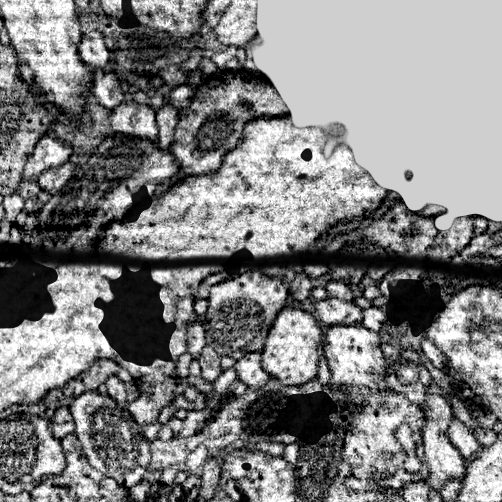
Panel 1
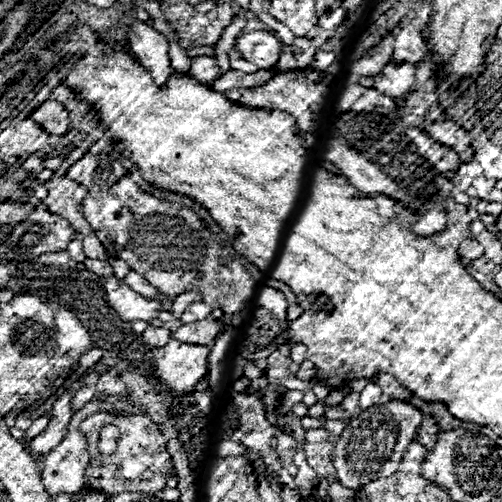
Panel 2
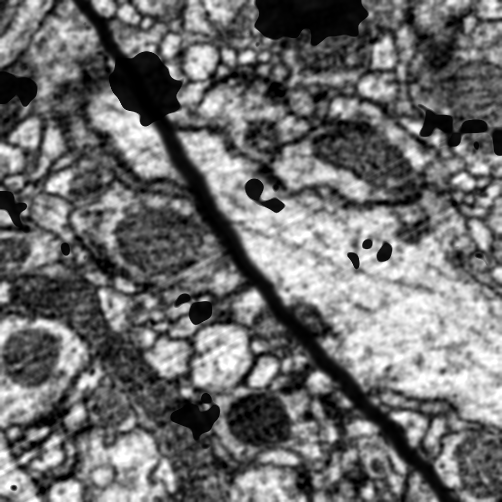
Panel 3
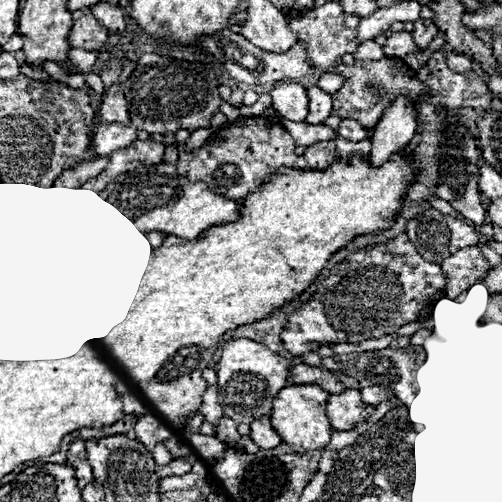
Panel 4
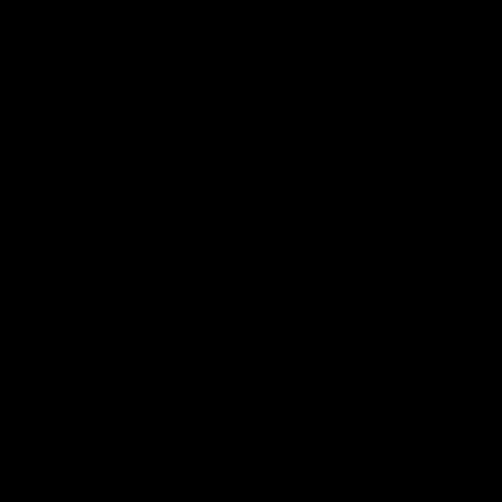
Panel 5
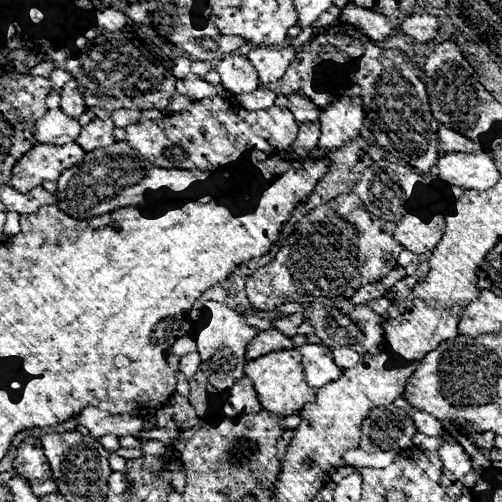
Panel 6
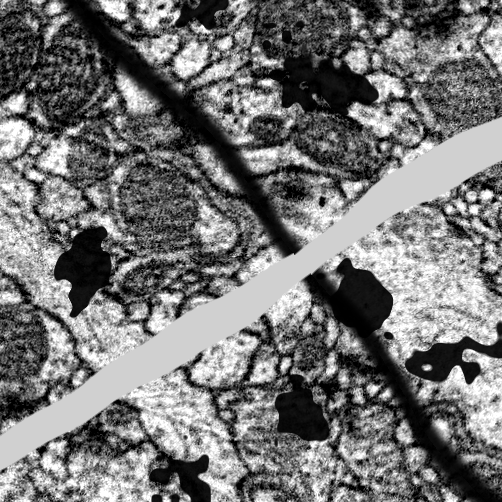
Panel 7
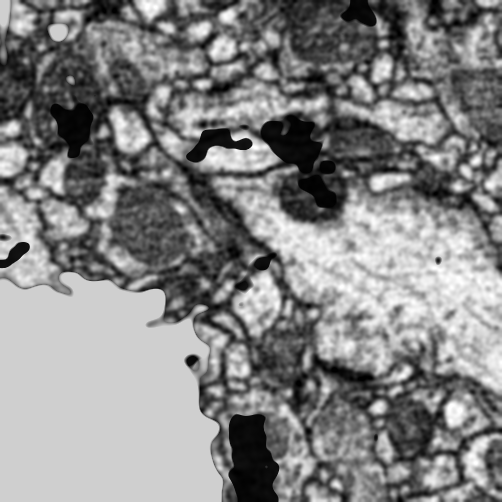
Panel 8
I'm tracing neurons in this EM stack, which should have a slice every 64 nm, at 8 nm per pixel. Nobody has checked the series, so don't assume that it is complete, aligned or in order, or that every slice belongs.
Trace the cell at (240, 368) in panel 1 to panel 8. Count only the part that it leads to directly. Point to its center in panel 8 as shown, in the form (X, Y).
(237, 365)

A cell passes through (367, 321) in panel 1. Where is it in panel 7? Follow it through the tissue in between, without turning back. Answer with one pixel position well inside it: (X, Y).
(138, 312)

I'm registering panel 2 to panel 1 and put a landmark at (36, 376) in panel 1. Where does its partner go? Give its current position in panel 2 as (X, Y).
(454, 394)

